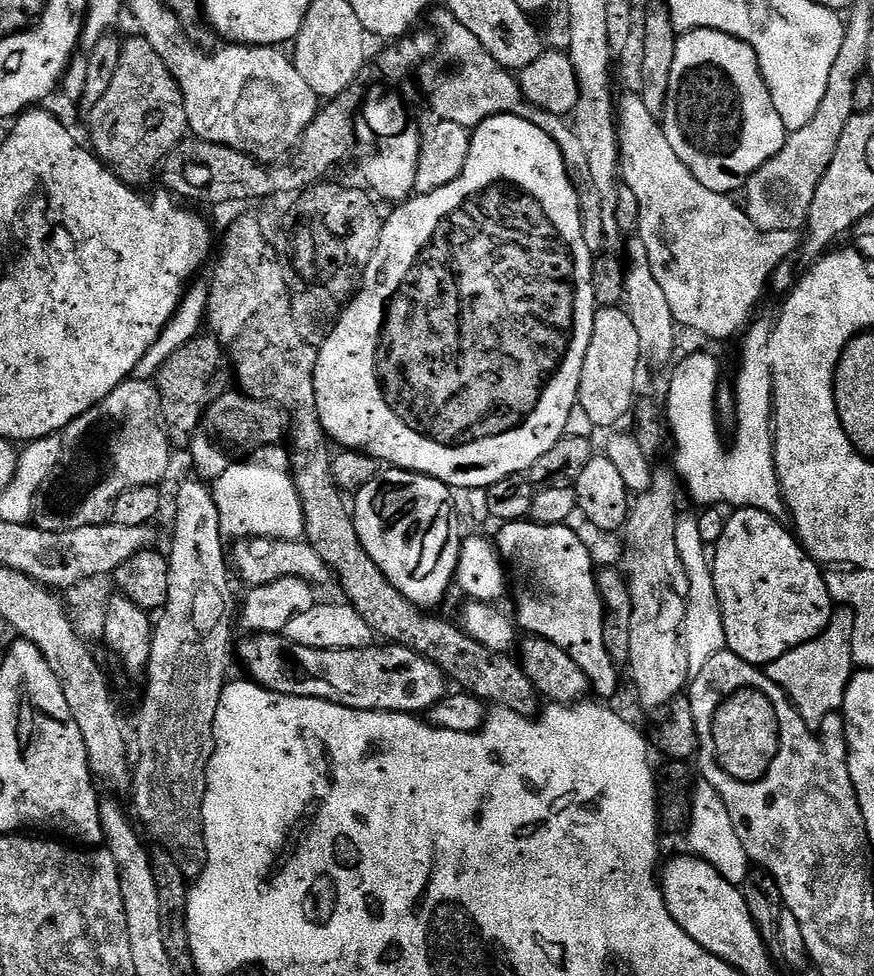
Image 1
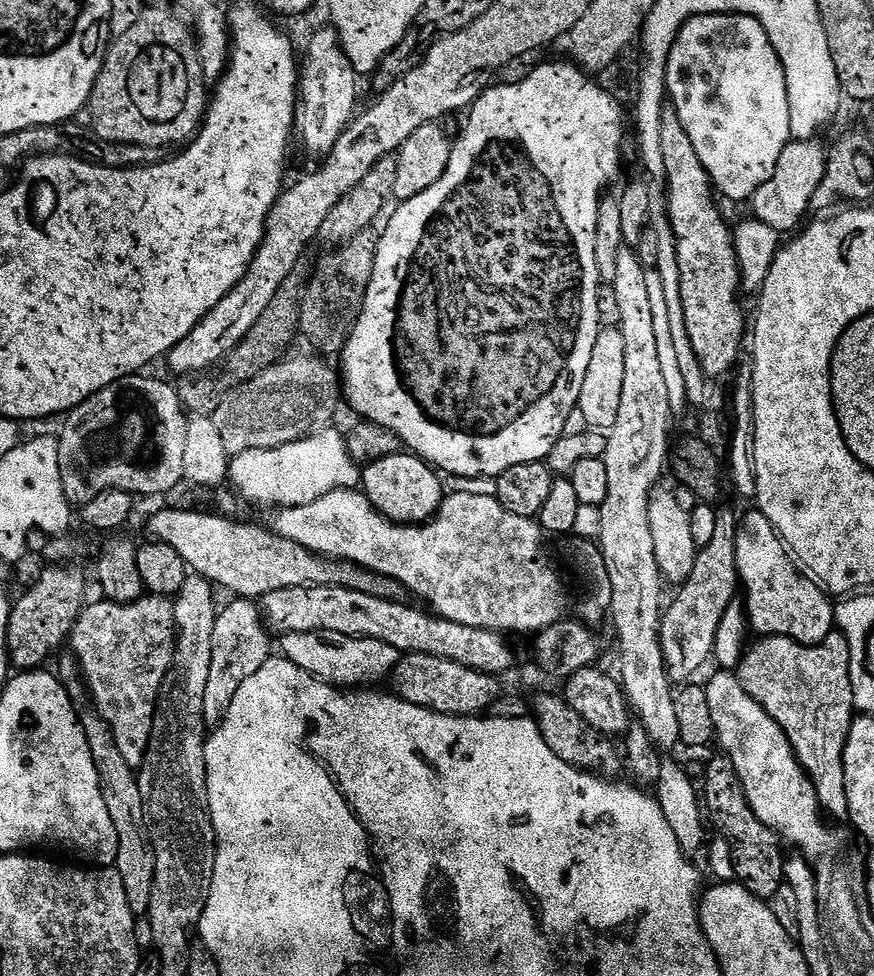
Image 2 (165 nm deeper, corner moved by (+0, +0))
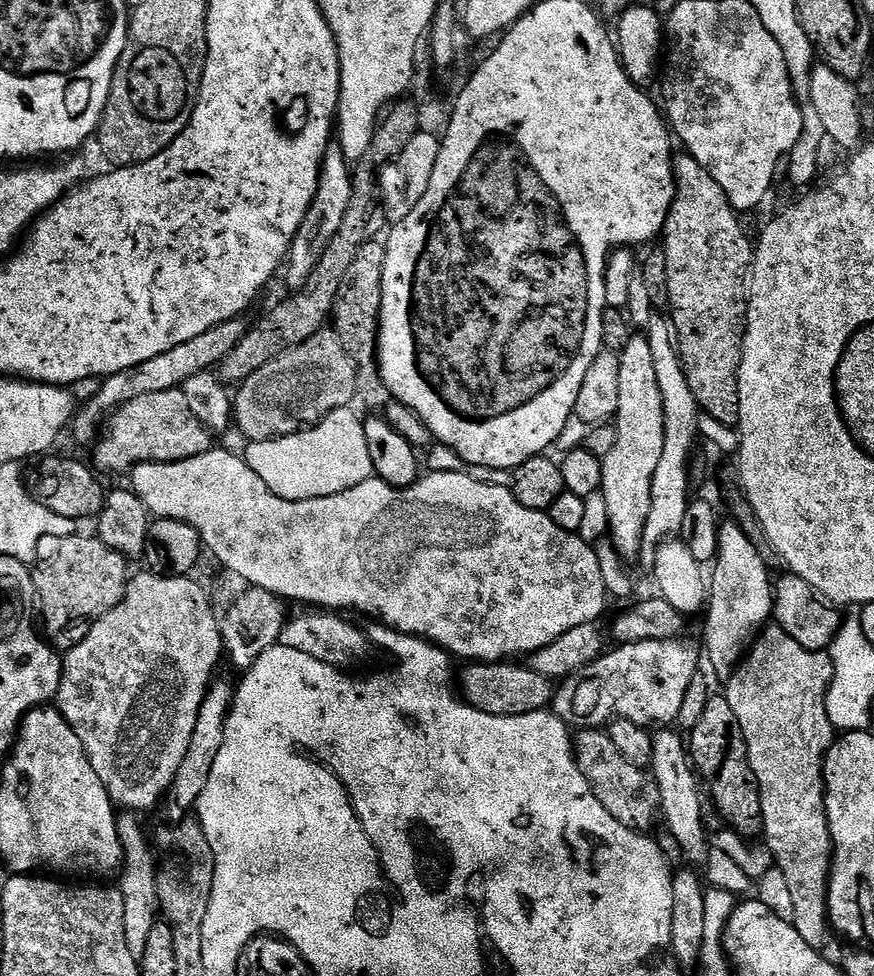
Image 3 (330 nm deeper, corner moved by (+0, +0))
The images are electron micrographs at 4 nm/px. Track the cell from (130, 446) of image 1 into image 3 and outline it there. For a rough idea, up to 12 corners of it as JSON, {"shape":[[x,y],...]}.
{"shape":[[178,388],[126,402],[91,449],[101,473],[213,451]]}

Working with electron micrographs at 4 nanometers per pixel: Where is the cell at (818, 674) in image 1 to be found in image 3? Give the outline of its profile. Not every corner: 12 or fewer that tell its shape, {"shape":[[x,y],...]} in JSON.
{"shape":[[765,627],[726,682],[763,843],[830,933],[827,651]]}

